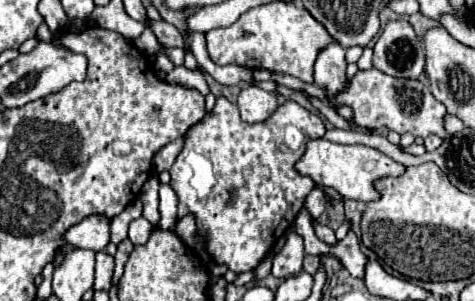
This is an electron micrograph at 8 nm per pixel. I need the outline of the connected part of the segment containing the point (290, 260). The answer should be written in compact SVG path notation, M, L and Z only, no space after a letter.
M290 233L286 239L286 245L274 257L272 275L278 279L288 279L298 275L302 271L302 259L304 259L302 237L298 237L296 233Z

